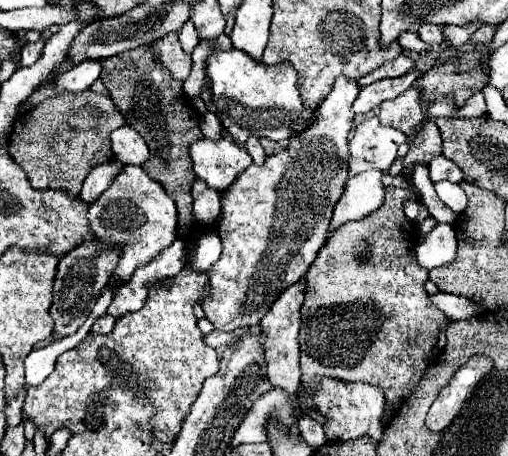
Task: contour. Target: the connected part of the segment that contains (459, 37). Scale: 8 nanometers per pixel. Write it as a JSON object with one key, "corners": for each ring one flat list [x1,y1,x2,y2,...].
{"corners":[[467,23,467,27,443,27,445,37,451,41,453,47,461,47,465,43,469,43,469,39,473,37,473,33,481,27,483,23]]}

